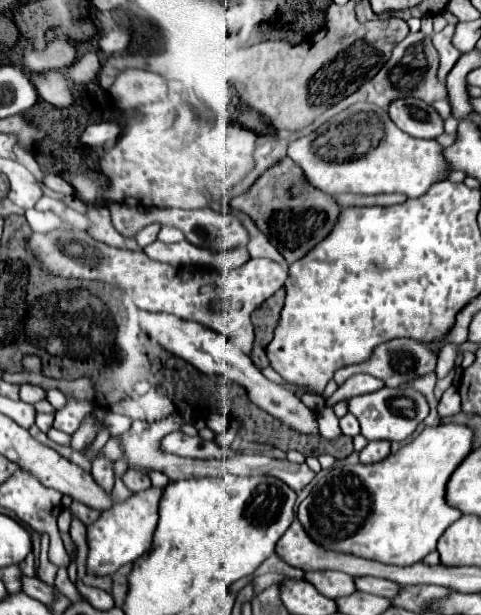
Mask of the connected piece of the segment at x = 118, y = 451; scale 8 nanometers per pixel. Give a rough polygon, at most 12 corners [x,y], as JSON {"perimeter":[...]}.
{"perimeter":[[111,436],[101,450],[113,461],[123,455],[118,436]]}

